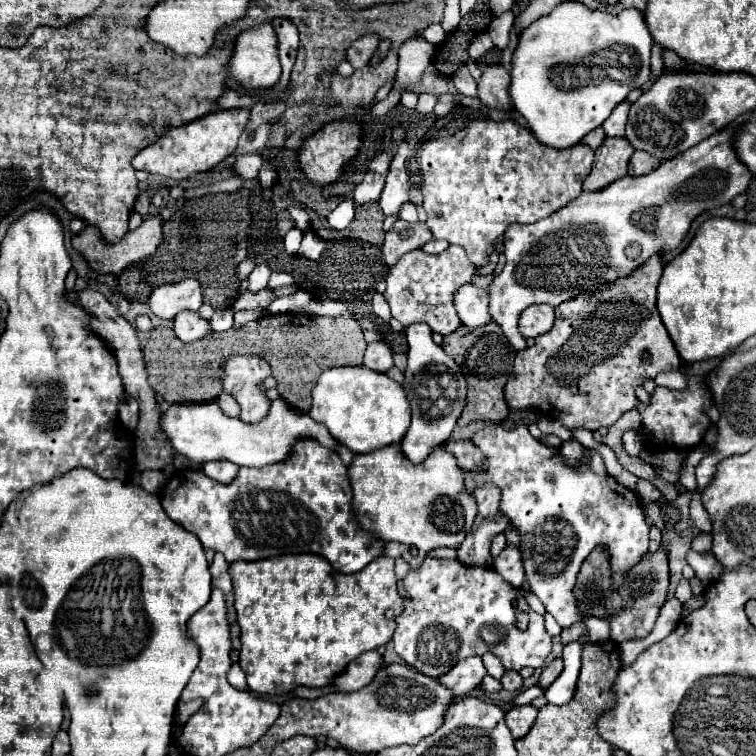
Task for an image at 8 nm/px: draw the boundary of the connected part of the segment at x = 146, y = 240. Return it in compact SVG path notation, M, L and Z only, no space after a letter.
M152 216L152 218L146 218L136 230L126 232L122 236L122 240L116 242L116 244L106 244L102 240L98 228L94 230L92 226L86 226L82 232L78 232L72 238L72 248L82 254L82 258L90 264L90 268L94 272L98 272L98 274L120 274L126 266L140 262L140 260L148 258L150 254L154 254L160 240L162 240L162 220L160 220L160 216Z

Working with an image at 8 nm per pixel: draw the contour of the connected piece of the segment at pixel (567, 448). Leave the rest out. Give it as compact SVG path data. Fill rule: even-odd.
M570 440L570 442L564 442L562 448L560 448L560 454L564 458L564 462L572 468L578 468L582 464L582 454L584 454L584 448L580 442L576 440Z

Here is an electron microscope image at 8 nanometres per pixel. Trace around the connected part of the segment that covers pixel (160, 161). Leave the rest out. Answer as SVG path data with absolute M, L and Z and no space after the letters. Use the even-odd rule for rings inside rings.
M246 108L220 110L214 114L208 114L206 118L192 120L186 126L170 128L154 144L146 146L134 156L134 168L150 172L150 174L174 178L174 180L184 180L198 172L206 172L234 152L248 118L250 118L250 112Z

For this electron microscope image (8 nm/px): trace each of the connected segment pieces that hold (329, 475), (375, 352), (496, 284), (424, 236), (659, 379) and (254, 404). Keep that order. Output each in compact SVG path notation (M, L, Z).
M300 440L292 456L282 464L272 464L262 470L240 468L232 484L210 480L202 470L180 470L170 478L162 492L162 508L170 520L196 534L204 548L222 552L226 562L262 560L280 554L318 554L326 558L336 572L352 574L382 556L386 546L384 540L356 522L348 468L342 464L338 454L330 456L330 452L316 444L316 440Z
M372 342L364 354L364 366L374 372L388 372L392 368L392 350L384 342Z
M730 126L704 138L684 154L662 162L660 168L646 176L626 176L600 192L582 192L578 198L568 202L558 212L546 216L544 220L534 224L512 224L506 230L504 240L506 266L490 284L490 312L494 322L504 330L510 344L516 350L526 348L526 340L520 338L518 332L518 316L524 308L532 304L550 304L556 308L558 304L576 298L576 294L592 292L604 284L624 278L628 272L638 270L648 258L664 256L666 252L678 248L686 238L690 224L704 210L728 204L738 194L746 192L752 180L752 172L740 162L740 158L736 158L736 150L732 150L734 130L736 126Z
M398 220L394 230L386 232L382 244L382 258L388 268L392 268L406 252L422 248L428 240L432 240L432 232L426 228L424 222L404 222Z
M664 372L664 374L658 374L654 378L656 386L664 386L664 388L670 388L670 390L686 390L688 382L686 382L686 376L682 372Z
M230 356L222 370L222 384L242 408L244 422L258 422L268 412L270 400L260 390L260 382L270 376L270 366L258 356Z

